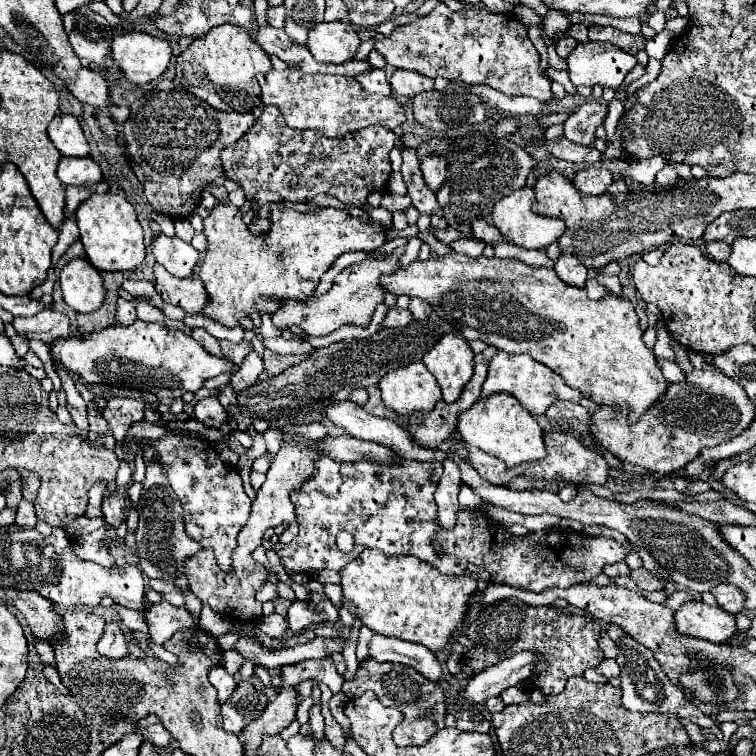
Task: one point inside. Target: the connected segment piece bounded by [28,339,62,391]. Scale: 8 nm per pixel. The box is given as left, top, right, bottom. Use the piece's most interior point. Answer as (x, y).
(41, 349)

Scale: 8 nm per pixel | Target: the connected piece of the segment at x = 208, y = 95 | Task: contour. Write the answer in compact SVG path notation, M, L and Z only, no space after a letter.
M220 25L210 29L202 39L194 39L194 43L178 55L174 65L176 79L184 89L214 109L236 113L250 113L260 107L256 91L252 93L252 85L258 85L256 71L270 69L272 63L268 53L256 41L252 41L244 29L234 25Z

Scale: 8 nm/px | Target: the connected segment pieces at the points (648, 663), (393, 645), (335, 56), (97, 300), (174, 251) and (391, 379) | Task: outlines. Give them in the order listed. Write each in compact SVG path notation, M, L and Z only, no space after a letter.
M622 635L620 643L618 643L618 657L616 663L620 665L620 679L622 679L622 705L630 711L640 711L640 713L650 713L650 711L658 711L658 713L670 713L670 715L678 715L684 717L700 727L708 727L712 730L718 740L723 739L723 734L716 725L716 721L712 717L706 717L692 701L688 701L688 697L684 695L684 691L680 691L678 685L674 685L668 675L662 671L660 663L654 659L652 651L646 649L644 645L640 645L636 639L632 639L630 635Z
M374 635L370 641L370 657L376 661L392 661L414 667L418 673L424 673L430 681L438 681L442 677L442 667L434 653L418 643Z
M346 21L320 23L308 33L308 49L316 61L324 63L340 65L344 61L352 61L358 45L360 37L354 25Z
M72 259L60 271L60 287L66 305L78 313L94 313L106 299L104 279L88 259Z
M164 233L154 235L152 239L152 255L160 265L164 265L176 277L190 277L192 269L198 261L198 251L182 241L180 237L166 237Z
M422 361L384 375L378 387L382 391L384 405L400 419L410 417L414 411L428 413L434 409L436 401L442 399L442 391L434 375Z

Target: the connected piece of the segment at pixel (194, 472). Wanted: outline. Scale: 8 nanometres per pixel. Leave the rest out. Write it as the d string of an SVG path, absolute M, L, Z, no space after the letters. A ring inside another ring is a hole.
M166 435L158 441L152 441L152 445L158 449L158 455L166 465L170 485L182 501L186 533L202 547L212 547L216 551L218 565L224 571L230 571L230 555L236 547L236 535L248 521L252 503L244 493L240 473L234 467L226 467L218 459L218 453L208 447L202 437Z

